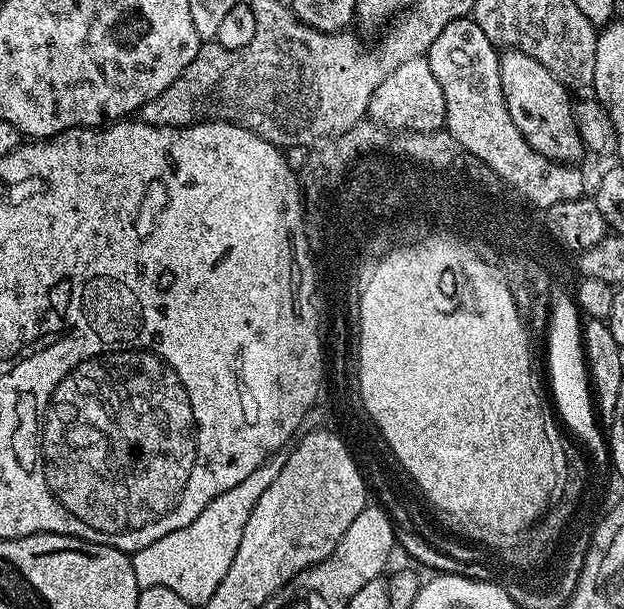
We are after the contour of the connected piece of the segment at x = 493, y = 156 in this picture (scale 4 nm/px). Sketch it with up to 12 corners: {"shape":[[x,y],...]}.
{"shape":[[467,17],[432,41],[445,130],[534,207],[583,198],[508,117],[499,48]]}

